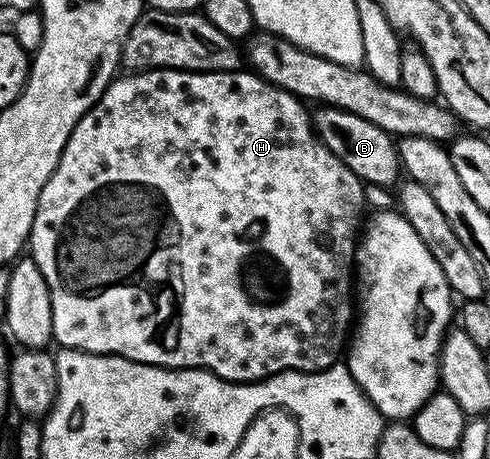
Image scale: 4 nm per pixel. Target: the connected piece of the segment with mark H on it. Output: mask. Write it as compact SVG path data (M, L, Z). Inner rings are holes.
M153 68L134 73L123 73L112 79L103 96L91 107L90 111L84 113L81 121L77 121L77 125L61 153L57 169L49 177L49 181L45 181L45 189L41 189L37 213L33 217L31 226L29 255L35 260L37 269L41 269L41 273L49 285L51 308L53 309L51 333L54 342L56 344L59 342L60 348L71 347L74 351L88 351L94 355L120 355L135 363L148 363L154 367L212 371L217 377L227 379L230 383L258 383L259 380L267 379L270 375L280 375L282 371L323 371L326 367L332 367L334 363L340 362L349 343L349 332L353 327L353 268L355 267L357 236L361 231L359 218L363 215L365 183L316 138L316 134L312 130L308 108L303 107L306 106L297 96L290 95L288 91L282 91L280 87L275 87L271 83L266 83L260 75L247 69L219 72Z

